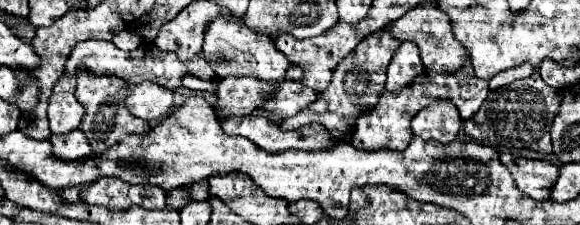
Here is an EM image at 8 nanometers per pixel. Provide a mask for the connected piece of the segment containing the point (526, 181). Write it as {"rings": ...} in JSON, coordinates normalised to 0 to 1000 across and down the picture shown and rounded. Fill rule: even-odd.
{"rings":[[[864,684],[864,720],[884,773],[895,844],[922,889],[947,889],[947,844],[960,809],[964,747],[947,711],[912,711],[884,702],[881,684]]]}

